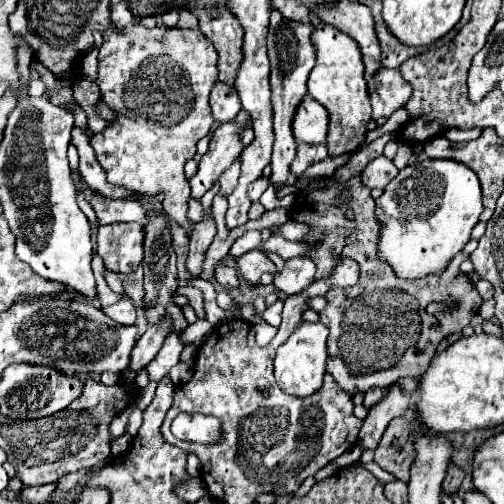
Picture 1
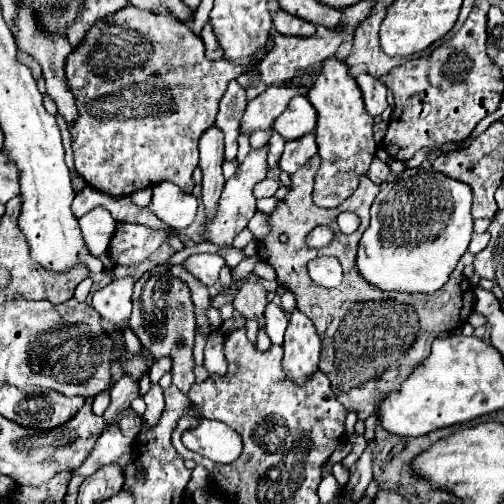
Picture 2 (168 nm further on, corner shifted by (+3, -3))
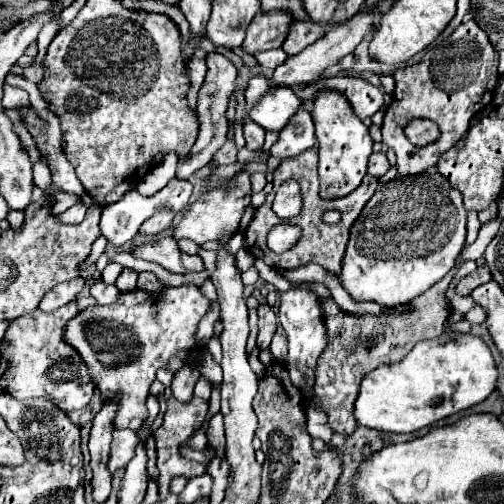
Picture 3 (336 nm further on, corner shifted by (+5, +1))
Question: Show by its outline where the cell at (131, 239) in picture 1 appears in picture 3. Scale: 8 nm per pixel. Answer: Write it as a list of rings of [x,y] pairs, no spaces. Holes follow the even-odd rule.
[[[162,208],[158,212],[154,212],[154,216],[150,216],[142,226],[140,226],[140,232],[142,234],[158,234],[166,228],[172,226],[172,220],[174,220],[174,212],[170,212],[168,208]]]

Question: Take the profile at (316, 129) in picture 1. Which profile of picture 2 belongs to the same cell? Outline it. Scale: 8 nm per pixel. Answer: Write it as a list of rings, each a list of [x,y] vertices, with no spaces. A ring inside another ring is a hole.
[[[292,98],[284,114],[280,114],[274,122],[274,132],[278,132],[284,140],[298,140],[300,136],[316,130],[316,108],[304,98]]]

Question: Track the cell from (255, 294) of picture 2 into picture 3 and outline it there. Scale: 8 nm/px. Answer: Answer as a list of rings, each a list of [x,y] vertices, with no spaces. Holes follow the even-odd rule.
[[[258,306],[258,346],[268,348],[272,342],[272,334],[276,332],[276,314],[270,306]]]

